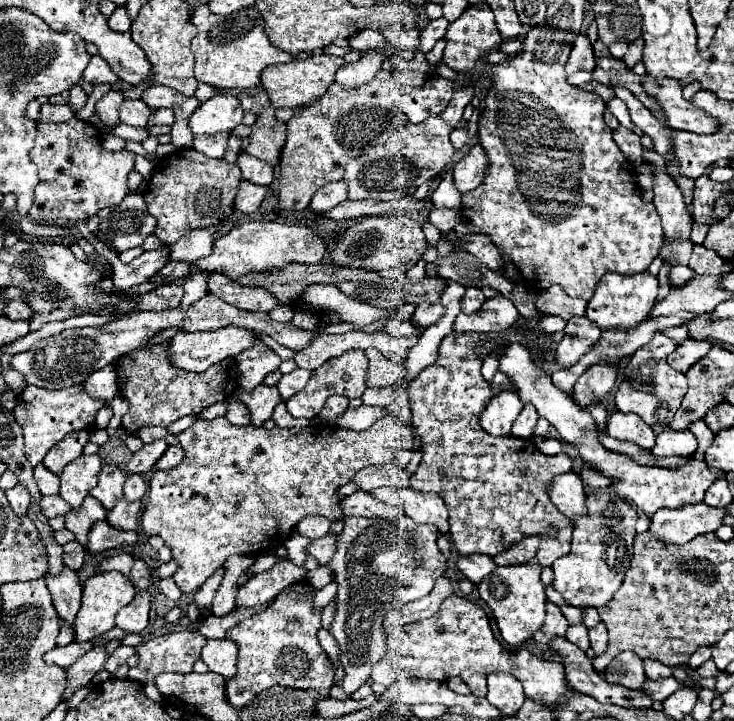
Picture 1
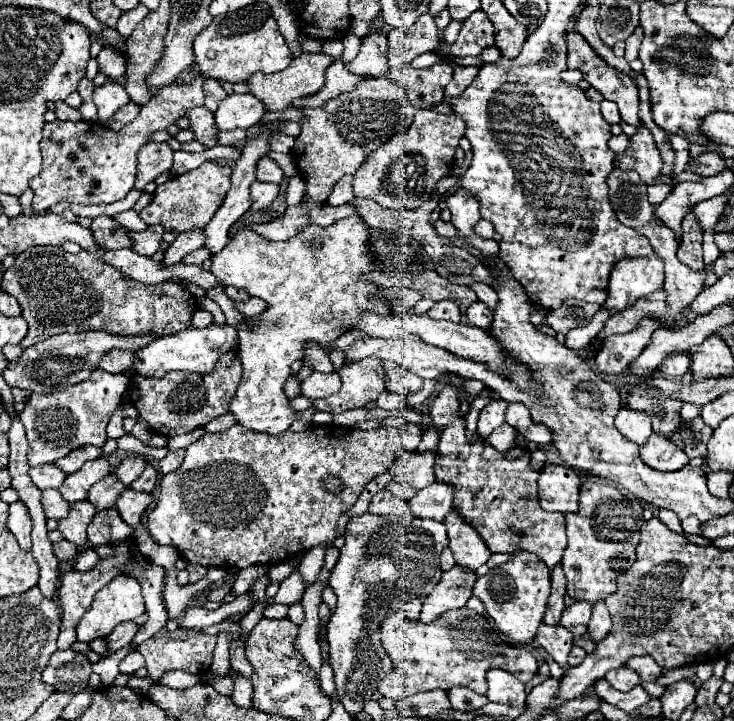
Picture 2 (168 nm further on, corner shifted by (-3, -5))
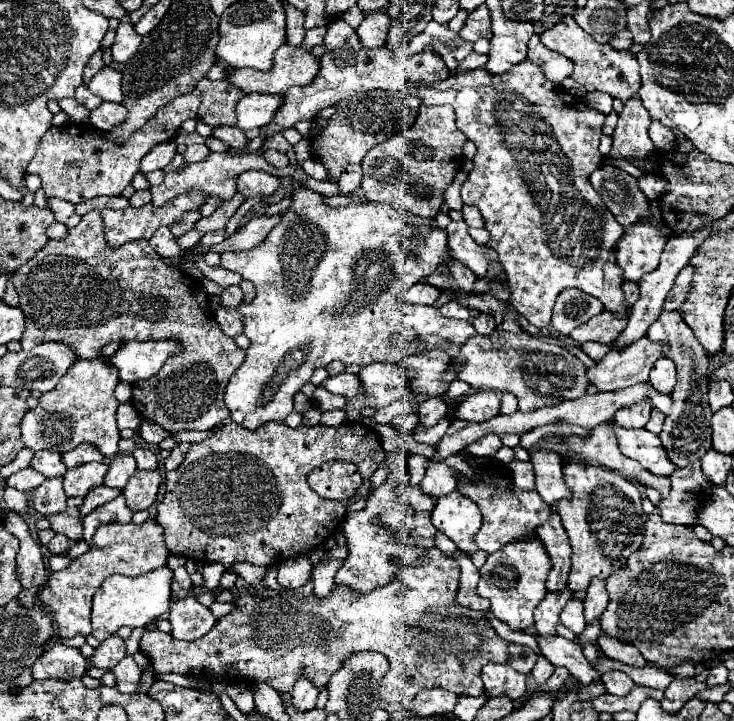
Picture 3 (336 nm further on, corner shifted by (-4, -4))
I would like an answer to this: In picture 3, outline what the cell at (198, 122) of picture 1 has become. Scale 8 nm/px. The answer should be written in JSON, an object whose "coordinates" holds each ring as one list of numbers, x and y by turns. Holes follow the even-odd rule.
{"coordinates":[[247,94,237,104,237,126,241,130,261,128,267,126,277,110,283,106,285,96,271,96,271,94]]}

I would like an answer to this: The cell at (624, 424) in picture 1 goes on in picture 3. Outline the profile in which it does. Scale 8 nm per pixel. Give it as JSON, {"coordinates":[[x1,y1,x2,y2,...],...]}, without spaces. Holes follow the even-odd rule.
{"coordinates":[[643,400,643,402,635,402,631,406,625,406,621,410,615,412,613,420,621,426,621,428,643,428,649,420,649,414,651,414,653,406,651,402]]}

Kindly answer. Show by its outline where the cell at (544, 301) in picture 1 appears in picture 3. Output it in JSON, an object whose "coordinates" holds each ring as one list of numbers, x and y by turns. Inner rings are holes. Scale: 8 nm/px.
{"coordinates":[[565,288,553,306,551,326,561,334,567,334,599,312,603,312,599,298,585,294,579,288]]}

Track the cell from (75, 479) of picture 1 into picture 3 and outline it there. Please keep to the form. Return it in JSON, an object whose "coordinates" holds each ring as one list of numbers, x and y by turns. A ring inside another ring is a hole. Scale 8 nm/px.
{"coordinates":[[89,462,89,464,81,464,77,468,67,470,67,474,63,476,65,494,85,498,89,490,103,486,103,476,107,468,109,466,105,462]]}

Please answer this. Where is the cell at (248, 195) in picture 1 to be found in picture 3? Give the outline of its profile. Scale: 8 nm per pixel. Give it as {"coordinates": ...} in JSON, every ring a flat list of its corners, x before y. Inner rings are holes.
{"coordinates":[[247,170,237,176,237,190,243,196,255,196,255,194,269,196,277,188,279,188,279,178,261,170]]}

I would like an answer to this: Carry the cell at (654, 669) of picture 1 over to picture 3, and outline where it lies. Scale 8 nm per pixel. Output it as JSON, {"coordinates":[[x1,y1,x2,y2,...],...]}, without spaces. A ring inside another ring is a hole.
{"coordinates":[[599,634,597,638,599,642,599,648,605,656,613,658,613,660,619,660,619,662,625,662,625,664,631,664,631,666,645,666,647,660,639,654,639,650,633,646,633,644,625,644,625,642,619,642,607,634]]}

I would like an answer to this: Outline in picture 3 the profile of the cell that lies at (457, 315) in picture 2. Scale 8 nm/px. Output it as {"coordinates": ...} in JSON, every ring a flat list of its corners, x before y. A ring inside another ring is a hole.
{"coordinates":[[451,300,447,304,441,306,441,314,445,318,453,318,453,320,469,320,471,318,471,310,467,306,461,306,459,302]]}

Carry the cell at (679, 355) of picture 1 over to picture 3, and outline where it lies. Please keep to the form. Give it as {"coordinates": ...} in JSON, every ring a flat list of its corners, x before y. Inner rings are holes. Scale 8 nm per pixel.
{"coordinates":[[659,358,653,368,651,368,651,384,659,394,669,394,675,386,677,380,677,372,675,372,675,364,667,358]]}

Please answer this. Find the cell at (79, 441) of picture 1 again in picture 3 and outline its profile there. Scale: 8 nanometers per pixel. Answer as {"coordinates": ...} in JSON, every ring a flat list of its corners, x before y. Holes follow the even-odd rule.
{"coordinates":[[79,444,77,448,63,454,63,464,67,468,77,468,87,462,103,462,103,460,105,456,101,456,101,452,93,444]]}

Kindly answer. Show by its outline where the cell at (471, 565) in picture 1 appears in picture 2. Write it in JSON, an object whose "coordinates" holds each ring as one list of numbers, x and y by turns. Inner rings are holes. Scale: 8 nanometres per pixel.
{"coordinates":[[450,511,450,517,446,517,444,525,448,529,450,549,454,553,456,565,476,571,490,559,492,553,486,549,482,537,478,537,474,529,470,529,470,525,466,525,462,517,458,517,458,513]]}

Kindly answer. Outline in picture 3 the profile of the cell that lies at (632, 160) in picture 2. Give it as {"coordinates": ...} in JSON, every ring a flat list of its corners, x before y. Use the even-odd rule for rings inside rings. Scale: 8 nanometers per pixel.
{"coordinates":[[631,96,623,104,623,110,619,112,619,122,613,132,611,158,629,160,631,156,649,154,647,150,643,152,643,148,641,148,641,146,653,146,653,142,647,134,649,124,651,124,651,116,643,108,639,96]]}

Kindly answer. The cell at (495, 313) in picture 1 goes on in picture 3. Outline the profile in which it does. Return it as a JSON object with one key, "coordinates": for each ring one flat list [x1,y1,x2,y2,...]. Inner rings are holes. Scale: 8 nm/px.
{"coordinates":[[451,258,447,266,449,266,451,276,455,278,457,286,459,286,459,288,463,288,463,290,471,290,471,284,475,282,475,278,477,278,477,276,475,276,467,266,463,266,459,260,455,260,455,258]]}

